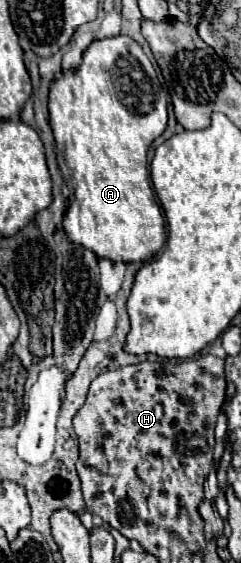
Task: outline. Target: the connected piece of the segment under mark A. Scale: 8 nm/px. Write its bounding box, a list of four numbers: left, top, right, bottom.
[49,35,167,263]

